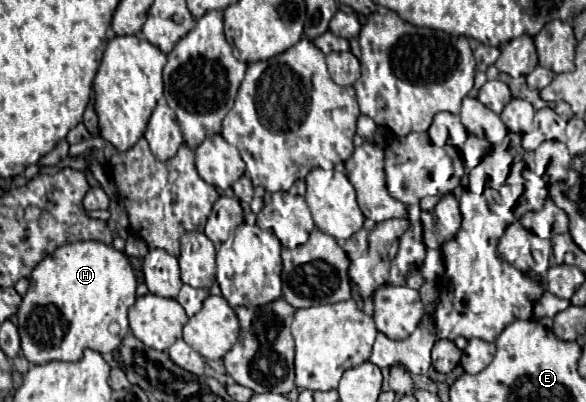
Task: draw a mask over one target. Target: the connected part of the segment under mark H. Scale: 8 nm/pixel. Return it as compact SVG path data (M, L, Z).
M76 241L60 245L34 269L28 293L22 297L16 313L24 357L30 363L42 365L54 359L76 361L82 357L82 351L86 347L102 355L112 353L130 333L128 309L136 301L136 285L138 283L130 257L124 251L118 251L114 245L106 245L102 241Z

